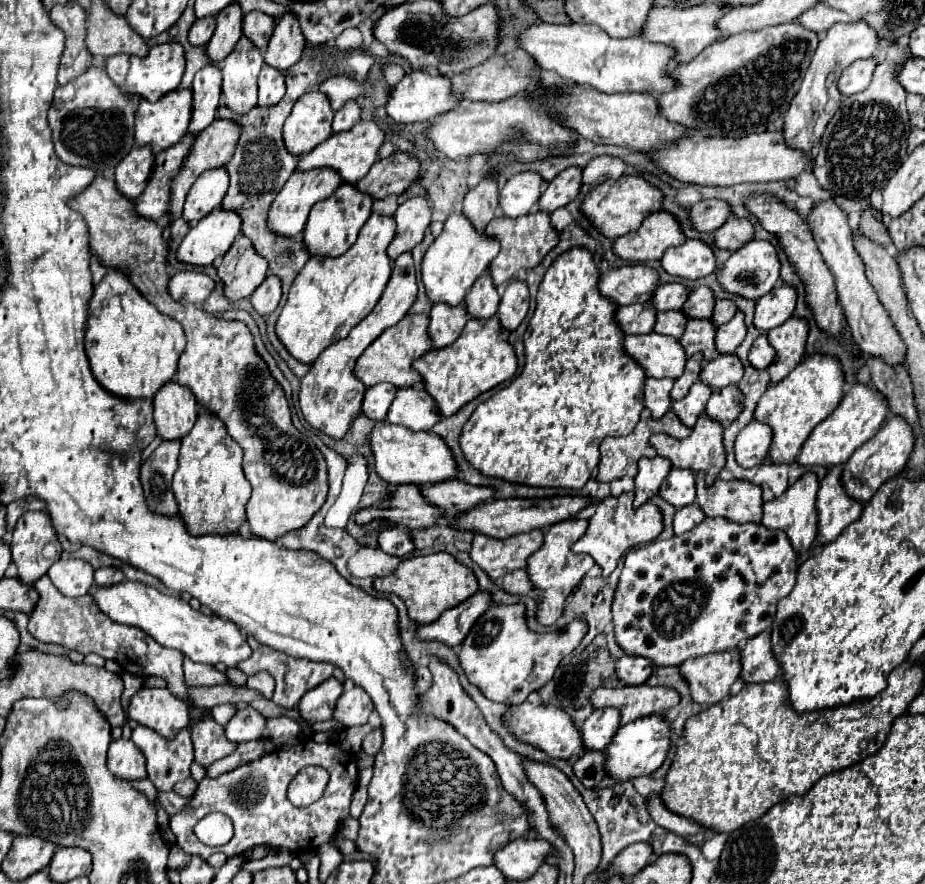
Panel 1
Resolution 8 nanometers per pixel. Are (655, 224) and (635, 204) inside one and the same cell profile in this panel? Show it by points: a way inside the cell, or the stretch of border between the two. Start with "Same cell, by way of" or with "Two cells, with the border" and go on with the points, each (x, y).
Two cells, with the border (613, 240), (629, 232), (635, 232), (636, 229), (640, 228), (640, 225), (647, 216), (660, 211)

